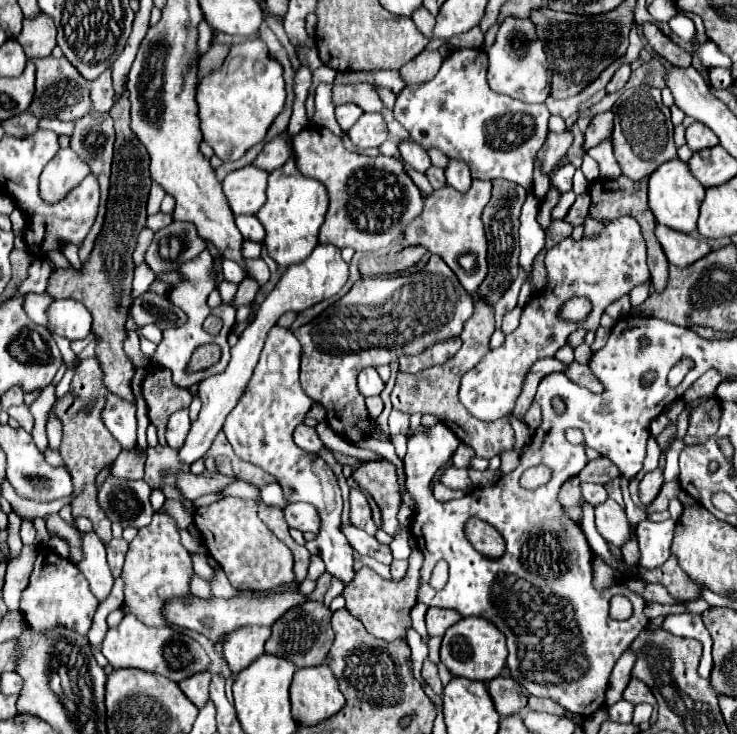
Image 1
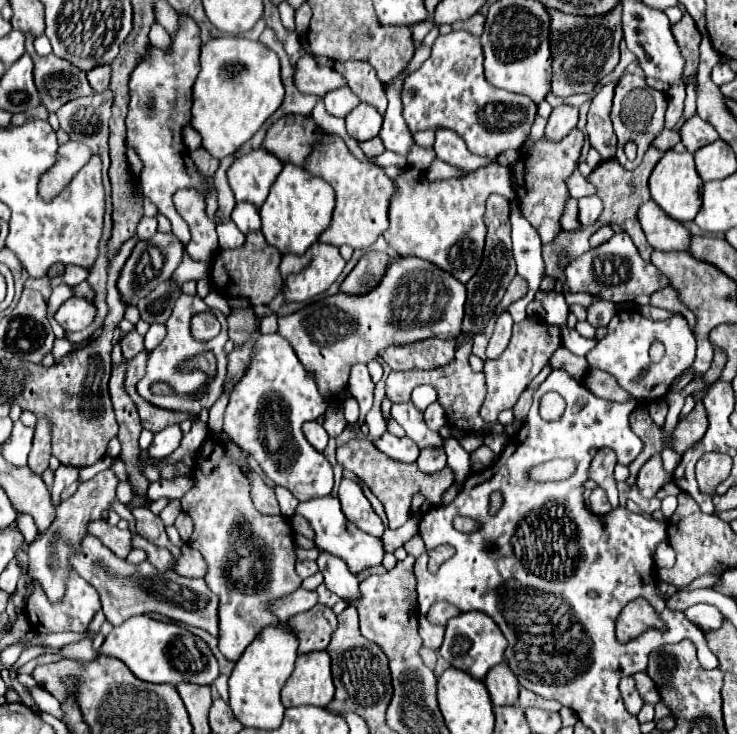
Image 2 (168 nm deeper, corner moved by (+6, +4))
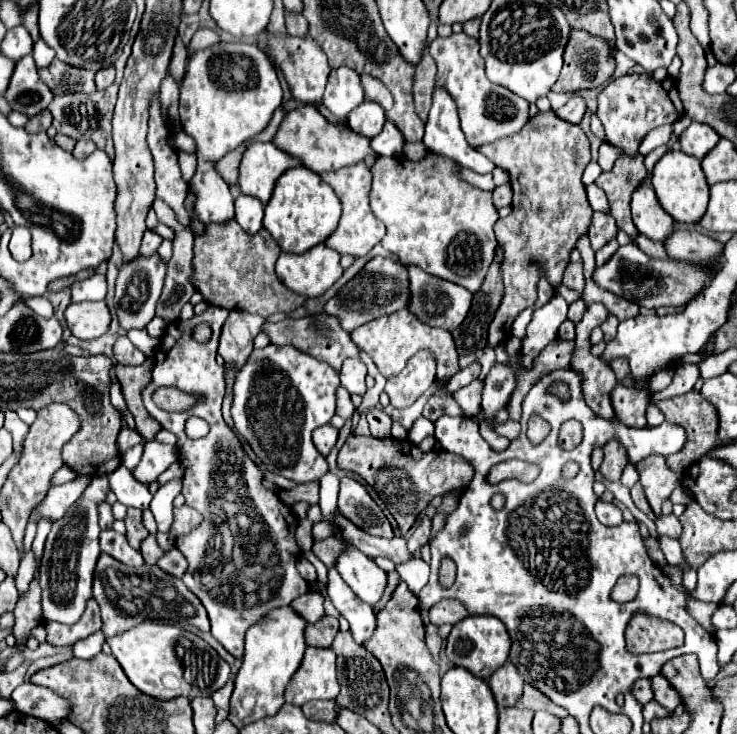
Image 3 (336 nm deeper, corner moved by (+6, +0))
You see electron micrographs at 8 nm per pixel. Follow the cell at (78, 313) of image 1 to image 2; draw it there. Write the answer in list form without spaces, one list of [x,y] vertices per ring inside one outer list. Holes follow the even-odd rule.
[[[72,297],[66,303],[62,303],[54,317],[64,327],[64,331],[82,331],[94,321],[96,307],[84,297]]]

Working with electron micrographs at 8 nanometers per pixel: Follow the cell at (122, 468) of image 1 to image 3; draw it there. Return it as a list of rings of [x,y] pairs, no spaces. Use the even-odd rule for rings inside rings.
[[[96,475],[80,499],[66,511],[62,519],[52,523],[52,529],[46,537],[44,555],[40,559],[38,581],[42,587],[42,611],[44,619],[72,625],[80,619],[86,609],[86,601],[92,595],[92,573],[100,555],[98,547],[98,505],[106,501],[110,491],[108,477]]]

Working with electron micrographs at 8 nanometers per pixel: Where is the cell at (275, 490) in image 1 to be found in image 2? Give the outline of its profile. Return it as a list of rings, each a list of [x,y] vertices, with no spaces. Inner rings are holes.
[[[274,487],[274,491],[276,491],[278,503],[280,503],[280,511],[282,511],[282,515],[292,517],[292,515],[294,515],[294,509],[298,507],[298,501],[294,499],[294,495],[292,495],[288,489],[284,489],[284,487]]]

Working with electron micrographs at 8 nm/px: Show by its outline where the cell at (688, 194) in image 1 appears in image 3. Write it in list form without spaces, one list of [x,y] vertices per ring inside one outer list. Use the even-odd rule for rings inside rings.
[[[668,151],[652,171],[652,187],[662,209],[680,223],[698,223],[706,213],[708,205],[708,183],[702,173],[700,161],[684,151]]]

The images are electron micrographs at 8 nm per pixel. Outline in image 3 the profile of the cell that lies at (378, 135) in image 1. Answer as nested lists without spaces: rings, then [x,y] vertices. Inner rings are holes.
[[[364,101],[362,105],[358,105],[350,115],[348,115],[348,125],[354,133],[362,135],[362,137],[376,137],[382,127],[386,123],[386,113],[378,103],[372,101]]]

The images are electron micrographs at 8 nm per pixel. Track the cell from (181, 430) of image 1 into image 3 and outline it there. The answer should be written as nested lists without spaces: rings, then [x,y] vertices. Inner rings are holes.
[[[148,441],[144,455],[138,467],[132,471],[132,475],[136,477],[136,481],[148,485],[154,479],[158,479],[158,475],[164,473],[174,461],[178,461],[178,447],[158,441]]]

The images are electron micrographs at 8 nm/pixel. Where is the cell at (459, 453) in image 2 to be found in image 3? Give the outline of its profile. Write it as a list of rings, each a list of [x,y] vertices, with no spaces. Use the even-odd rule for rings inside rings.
[[[420,417],[420,419],[414,423],[414,427],[410,429],[408,437],[410,437],[410,441],[416,443],[416,445],[418,445],[424,437],[434,437],[434,423],[428,421],[426,417]]]

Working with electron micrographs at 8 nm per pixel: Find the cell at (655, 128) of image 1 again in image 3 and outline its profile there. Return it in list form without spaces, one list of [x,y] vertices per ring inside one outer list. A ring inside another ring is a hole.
[[[628,73],[624,77],[614,79],[608,83],[602,93],[598,95],[598,119],[606,129],[606,139],[620,147],[624,155],[634,157],[638,155],[638,147],[642,139],[656,127],[674,123],[684,115],[682,101],[678,97],[678,87],[672,77],[656,83],[650,75],[642,73]]]

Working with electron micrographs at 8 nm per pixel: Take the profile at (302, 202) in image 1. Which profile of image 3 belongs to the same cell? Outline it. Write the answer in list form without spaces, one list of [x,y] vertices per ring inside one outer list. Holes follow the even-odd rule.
[[[306,167],[288,169],[278,181],[264,211],[264,227],[286,253],[306,253],[326,241],[340,221],[340,199],[318,173]]]

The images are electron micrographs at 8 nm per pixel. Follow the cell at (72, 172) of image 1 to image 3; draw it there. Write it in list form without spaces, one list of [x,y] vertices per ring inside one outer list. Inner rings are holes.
[[[80,139],[80,141],[76,141],[76,147],[74,147],[74,151],[72,151],[72,155],[76,157],[76,159],[86,159],[92,151],[96,149],[96,145],[92,143],[92,141],[86,141],[86,139]]]

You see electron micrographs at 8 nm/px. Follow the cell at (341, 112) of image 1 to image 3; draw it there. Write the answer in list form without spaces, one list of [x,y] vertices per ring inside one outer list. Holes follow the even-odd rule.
[[[338,67],[330,71],[328,85],[322,97],[322,105],[340,119],[346,119],[352,109],[356,109],[364,101],[364,93],[360,87],[360,77],[354,69]]]

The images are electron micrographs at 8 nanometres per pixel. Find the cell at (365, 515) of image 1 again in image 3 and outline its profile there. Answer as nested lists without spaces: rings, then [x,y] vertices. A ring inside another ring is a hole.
[[[350,477],[340,479],[338,511],[348,521],[352,521],[356,527],[364,529],[370,535],[378,535],[378,537],[394,535],[386,515],[380,511],[376,501],[368,495],[364,485],[360,485],[356,479],[350,479]]]

